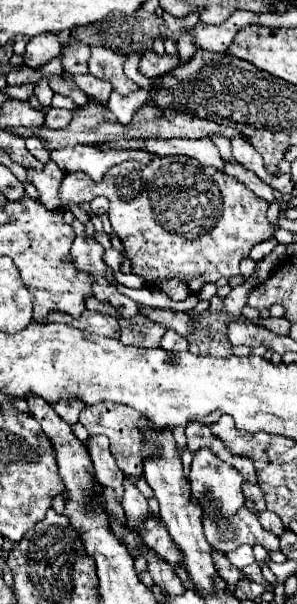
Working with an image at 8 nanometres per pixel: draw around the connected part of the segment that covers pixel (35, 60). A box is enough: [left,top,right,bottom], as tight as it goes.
[24,34,62,68]

